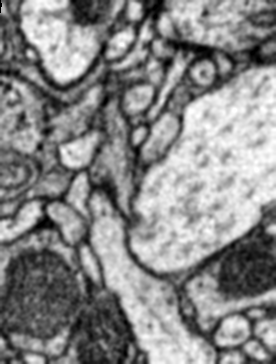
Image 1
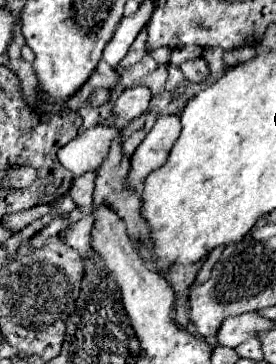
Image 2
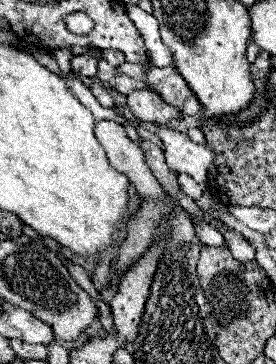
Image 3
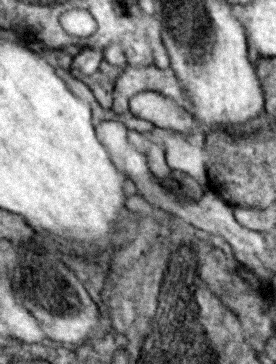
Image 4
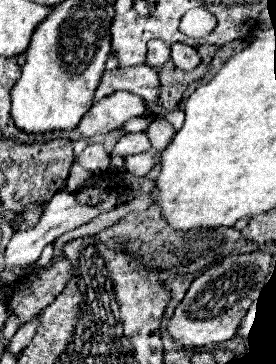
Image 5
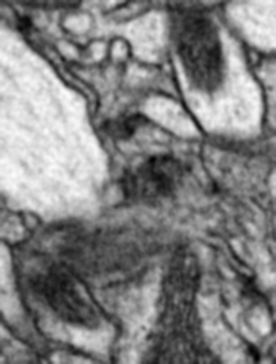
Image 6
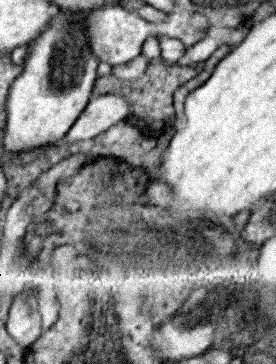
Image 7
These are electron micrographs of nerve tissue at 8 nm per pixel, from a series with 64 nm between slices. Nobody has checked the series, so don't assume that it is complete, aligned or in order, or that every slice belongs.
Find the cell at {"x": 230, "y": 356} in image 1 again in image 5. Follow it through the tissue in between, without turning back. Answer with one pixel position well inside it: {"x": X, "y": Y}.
{"x": 202, "y": 361}

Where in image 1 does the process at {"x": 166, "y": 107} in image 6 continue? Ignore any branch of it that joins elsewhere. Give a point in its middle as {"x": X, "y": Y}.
{"x": 137, "y": 98}

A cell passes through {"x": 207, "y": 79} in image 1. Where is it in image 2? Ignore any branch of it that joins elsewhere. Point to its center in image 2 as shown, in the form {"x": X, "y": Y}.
{"x": 196, "y": 70}

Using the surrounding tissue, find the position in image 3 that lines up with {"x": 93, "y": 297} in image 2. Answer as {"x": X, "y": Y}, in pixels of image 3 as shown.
{"x": 182, "y": 297}

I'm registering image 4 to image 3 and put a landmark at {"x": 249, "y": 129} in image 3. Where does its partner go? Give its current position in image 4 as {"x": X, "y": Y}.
{"x": 249, "y": 129}

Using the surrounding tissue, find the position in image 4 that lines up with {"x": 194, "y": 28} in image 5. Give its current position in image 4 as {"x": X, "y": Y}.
{"x": 81, "y": 28}

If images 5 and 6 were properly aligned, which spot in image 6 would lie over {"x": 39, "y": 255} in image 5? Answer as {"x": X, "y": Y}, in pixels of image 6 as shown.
{"x": 236, "y": 255}

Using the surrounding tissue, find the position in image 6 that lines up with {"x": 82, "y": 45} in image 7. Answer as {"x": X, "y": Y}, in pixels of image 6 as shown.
{"x": 188, "y": 45}

